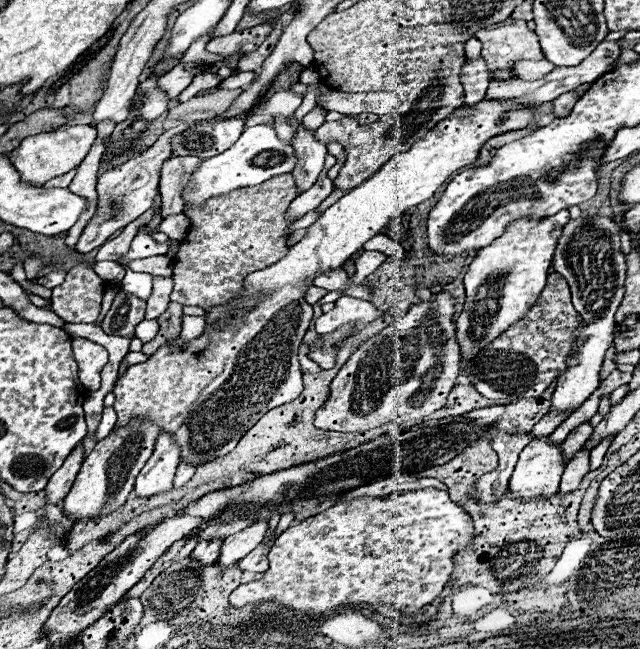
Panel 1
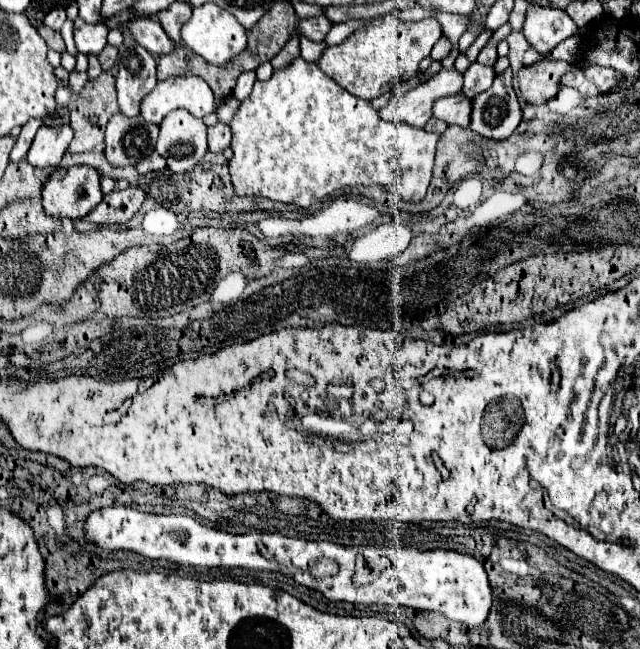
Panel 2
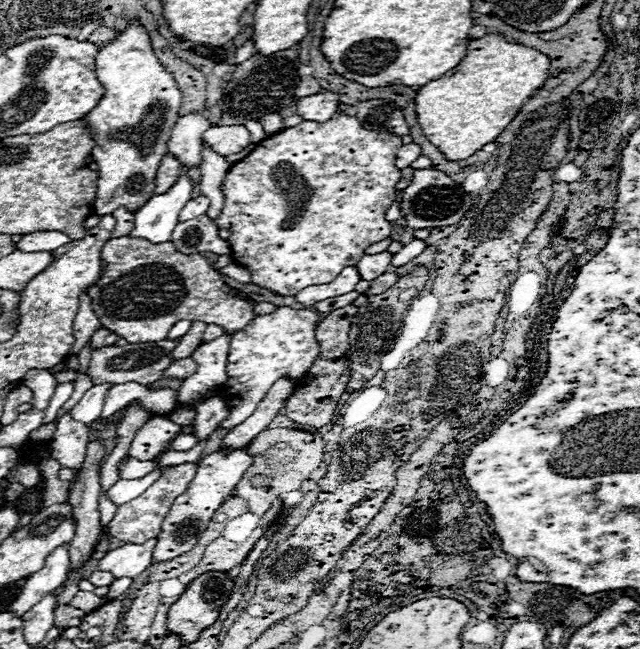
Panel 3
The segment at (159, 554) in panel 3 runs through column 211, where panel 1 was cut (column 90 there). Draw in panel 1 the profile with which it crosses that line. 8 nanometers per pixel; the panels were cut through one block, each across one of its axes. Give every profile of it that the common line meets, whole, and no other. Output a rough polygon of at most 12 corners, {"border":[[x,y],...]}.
{"border":[[158,426],[100,440],[64,498],[78,522],[126,504]]}

